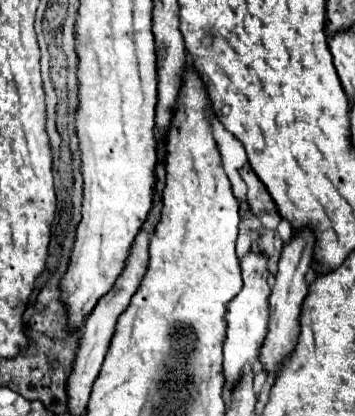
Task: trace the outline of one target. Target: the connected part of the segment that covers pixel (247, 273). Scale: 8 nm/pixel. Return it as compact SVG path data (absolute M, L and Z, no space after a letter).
M250 250L242 260L242 280L244 286L240 294L230 302L226 308L226 342L224 342L224 376L226 376L226 386L224 386L224 396L230 396L232 386L238 382L238 376L246 370L252 368L254 374L262 372L260 364L260 346L262 340L268 332L268 296L270 296L270 286L268 286L268 258L262 250Z

